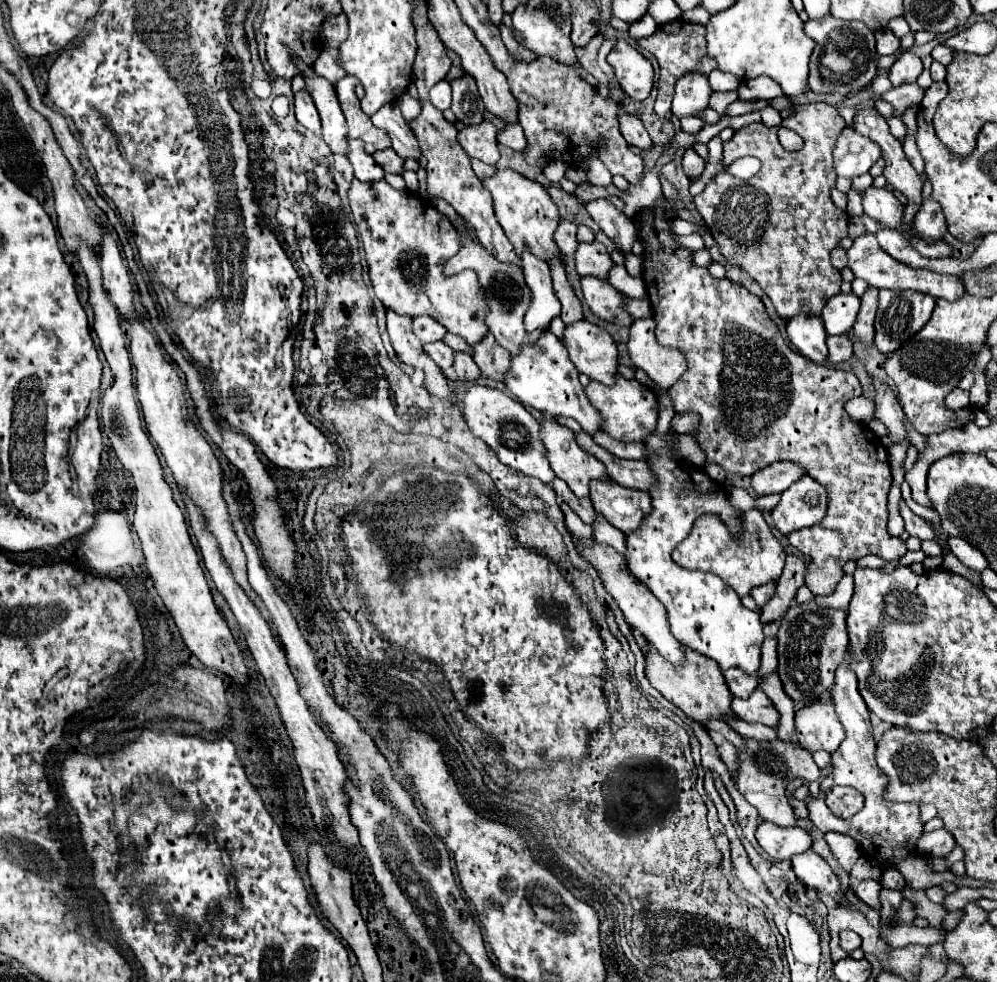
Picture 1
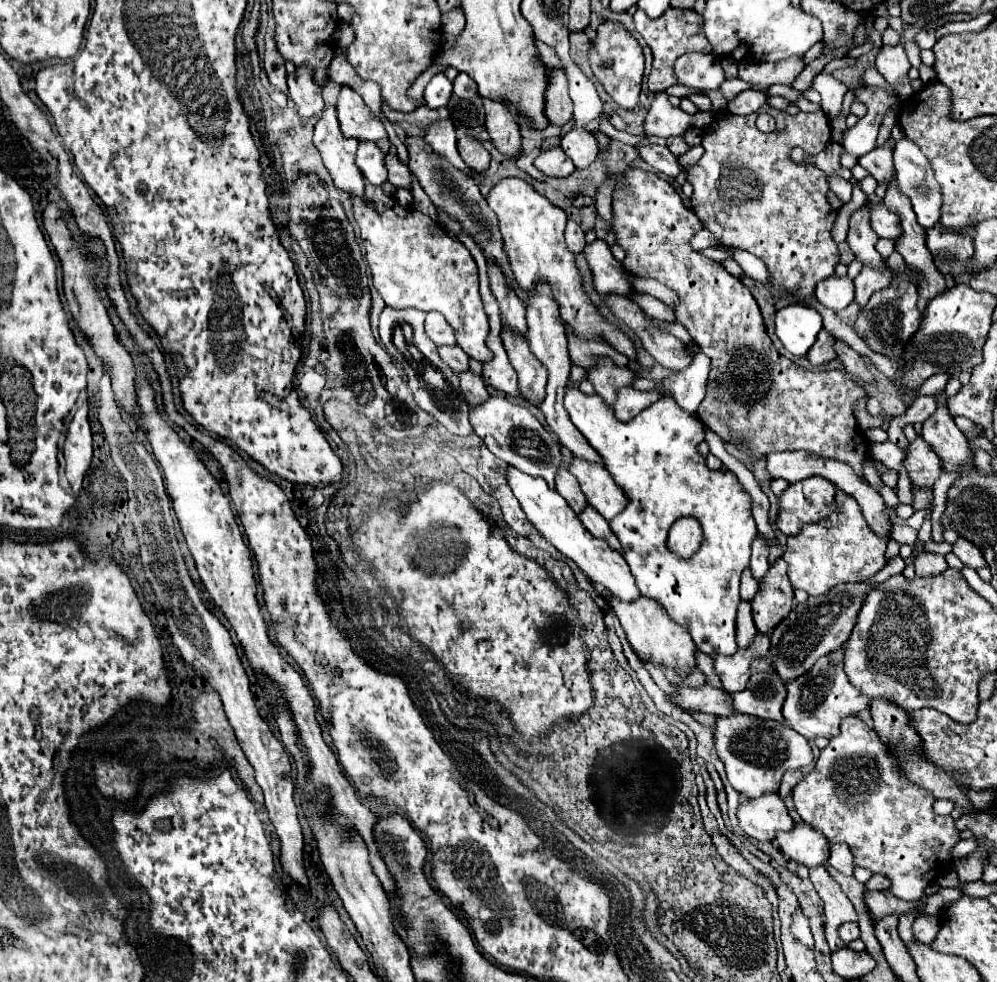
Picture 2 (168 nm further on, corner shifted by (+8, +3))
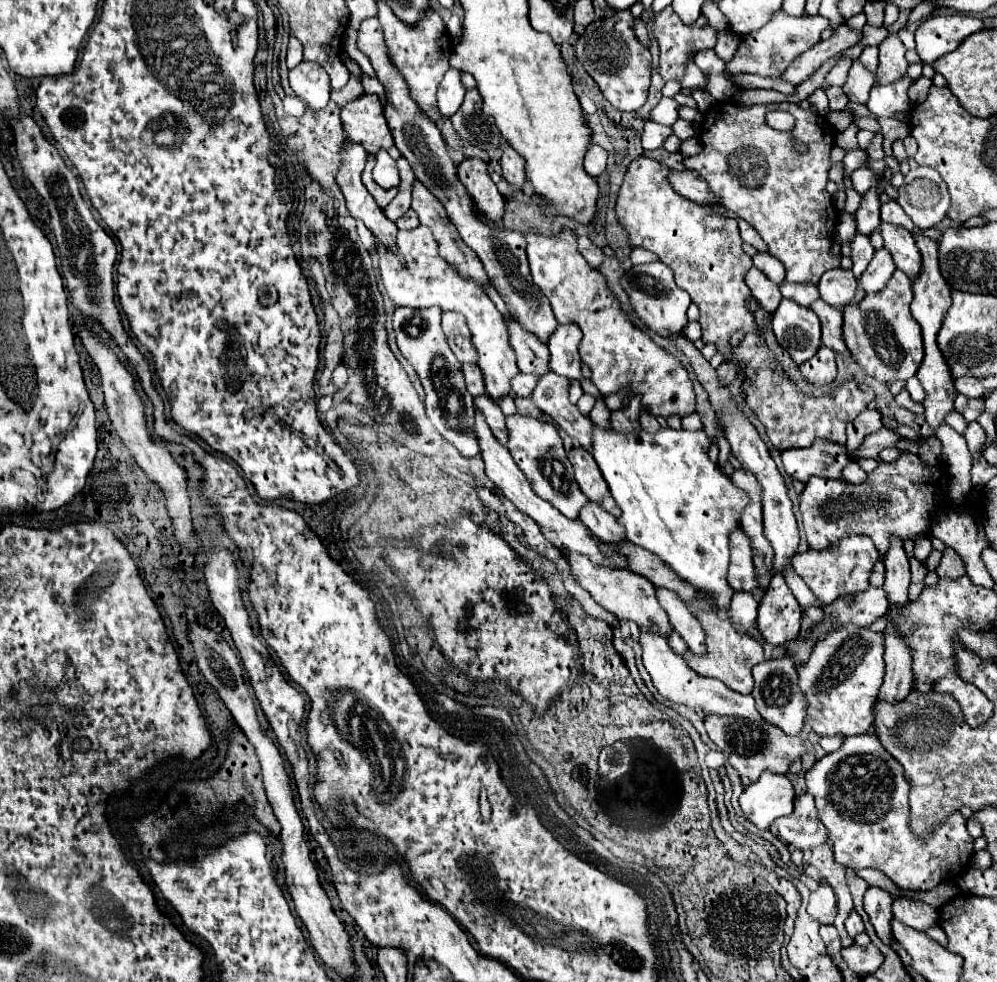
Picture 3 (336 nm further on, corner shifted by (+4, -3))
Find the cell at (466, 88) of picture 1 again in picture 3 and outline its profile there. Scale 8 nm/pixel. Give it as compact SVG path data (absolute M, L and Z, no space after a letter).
M468 91L462 107L450 117L456 133L484 151L492 151L500 145L500 131L490 115L482 111L482 97L480 93Z

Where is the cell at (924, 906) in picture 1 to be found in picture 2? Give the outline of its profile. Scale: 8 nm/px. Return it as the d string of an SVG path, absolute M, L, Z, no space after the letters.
M846 717L840 723L840 737L832 737L830 745L820 751L816 767L794 787L792 799L804 823L824 833L828 841L844 841L850 845L858 867L886 875L892 881L892 895L902 901L920 901L924 897L924 887L950 869L950 849L960 841L960 835L952 817L934 813L932 805L936 799L922 787L900 779L894 765L894 759L888 755L874 729L858 717Z

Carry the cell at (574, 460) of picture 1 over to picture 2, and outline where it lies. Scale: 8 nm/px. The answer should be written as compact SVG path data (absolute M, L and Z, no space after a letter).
M562 459L558 475L556 475L556 491L568 501L568 505L575 513L579 513L589 503L582 493L577 479L568 471L568 467L570 467L570 461Z

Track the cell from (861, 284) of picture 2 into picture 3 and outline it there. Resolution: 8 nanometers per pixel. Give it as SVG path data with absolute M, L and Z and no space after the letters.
M886 247L878 249L878 251L874 253L874 259L870 261L868 269L866 269L866 271L862 273L862 277L860 277L860 283L862 283L864 291L866 291L866 293L876 293L876 291L884 289L884 287L886 287L886 281L888 281L888 279L892 277L892 273L894 273L894 269L896 269L896 265L894 265L888 249L886 249Z

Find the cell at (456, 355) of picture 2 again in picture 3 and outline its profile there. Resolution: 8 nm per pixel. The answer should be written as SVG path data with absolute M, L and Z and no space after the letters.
M464 365L464 379L472 397L486 395L486 389L482 385L482 371L478 369L478 365Z

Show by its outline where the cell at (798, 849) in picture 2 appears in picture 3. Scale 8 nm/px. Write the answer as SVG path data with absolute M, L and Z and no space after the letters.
M802 793L794 799L794 813L790 813L790 817L778 817L776 831L780 841L804 851L828 843L826 827L818 821L810 793Z

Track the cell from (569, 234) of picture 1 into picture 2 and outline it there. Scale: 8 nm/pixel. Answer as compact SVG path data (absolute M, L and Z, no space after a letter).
M566 225L564 237L566 237L566 247L568 247L568 251L572 251L572 253L580 253L580 251L584 249L584 245L586 245L586 241L584 241L584 231L582 231L582 229L568 229L568 225Z

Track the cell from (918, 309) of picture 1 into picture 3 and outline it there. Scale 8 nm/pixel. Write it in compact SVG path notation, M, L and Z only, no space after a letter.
M896 271L890 281L886 283L886 289L878 293L866 293L860 303L846 305L844 311L844 341L846 347L866 375L882 381L892 383L898 379L910 379L916 375L922 357L922 333L920 325L914 321L910 313L910 301L912 301L912 283L902 273Z

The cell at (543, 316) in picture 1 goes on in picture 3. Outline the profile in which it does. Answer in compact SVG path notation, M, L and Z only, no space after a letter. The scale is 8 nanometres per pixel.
M558 325L558 329L552 333L548 341L550 349L550 369L558 375L564 375L568 379L582 381L580 373L580 355L578 355L578 343L582 339L582 333L578 325Z

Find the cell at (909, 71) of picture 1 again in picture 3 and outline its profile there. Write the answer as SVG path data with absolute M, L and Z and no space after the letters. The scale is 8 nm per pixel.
M888 35L878 45L878 49L880 49L880 63L878 63L878 69L876 69L878 83L886 85L886 83L900 79L902 73L906 73L906 69L908 69L908 61L904 57L906 47L898 39L898 35Z

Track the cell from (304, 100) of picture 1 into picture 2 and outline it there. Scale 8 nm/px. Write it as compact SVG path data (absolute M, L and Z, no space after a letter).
M298 67L292 75L288 75L290 97L296 105L296 113L300 119L308 119L322 113L324 101L320 95L318 83L312 81L312 71L306 67Z

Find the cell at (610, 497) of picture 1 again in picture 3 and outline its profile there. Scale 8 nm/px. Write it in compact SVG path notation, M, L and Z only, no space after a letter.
M574 447L570 453L568 453L568 459L574 467L574 477L582 489L582 493L598 503L600 507L604 507L608 513L612 513L614 517L620 515L620 509L616 505L616 501L612 499L610 491L608 491L608 485L598 469L598 465L594 465L594 457L592 453L588 453L586 449L582 447Z

